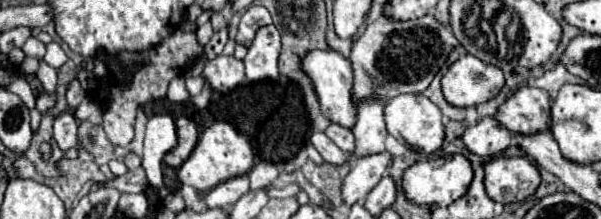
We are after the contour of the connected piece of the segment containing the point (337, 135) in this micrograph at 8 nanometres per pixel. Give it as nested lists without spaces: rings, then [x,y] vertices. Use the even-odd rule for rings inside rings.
[[[333,123],[333,125],[327,127],[325,135],[327,135],[339,149],[343,149],[343,151],[347,151],[347,153],[355,151],[355,137],[353,137],[353,133],[351,133],[349,129]]]

